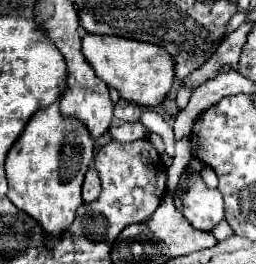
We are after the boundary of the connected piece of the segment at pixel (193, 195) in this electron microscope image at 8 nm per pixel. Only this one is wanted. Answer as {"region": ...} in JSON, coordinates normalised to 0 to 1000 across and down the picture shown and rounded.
{"region":[[[746,595],[746,610],[730,617],[707,678],[723,678],[723,655],[738,655],[730,670],[730,723],[707,754],[715,777],[715,814],[723,830],[793,875],[824,875],[832,852],[848,852],[871,830],[871,746],[855,731],[855,716],[824,716],[793,693],[785,678],[785,640],[793,617],[770,595]]]}

